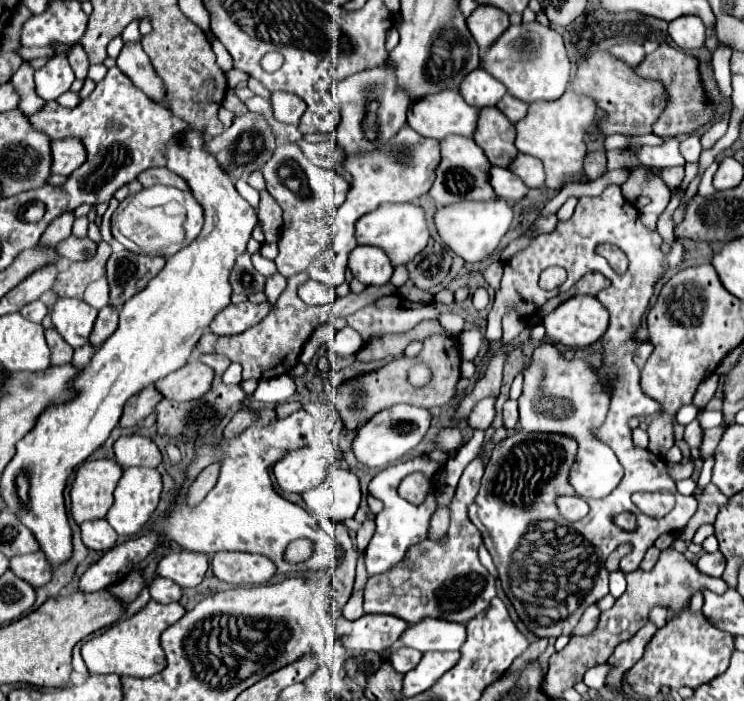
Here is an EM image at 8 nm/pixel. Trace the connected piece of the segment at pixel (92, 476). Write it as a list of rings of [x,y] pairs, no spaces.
[[[114,459],[86,461],[78,467],[70,489],[72,517],[78,525],[90,519],[106,517],[114,505],[114,489],[124,469]]]

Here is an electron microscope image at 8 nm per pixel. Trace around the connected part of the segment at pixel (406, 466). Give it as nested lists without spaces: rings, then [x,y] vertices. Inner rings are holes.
[[[416,457],[416,459],[410,459],[410,461],[404,461],[402,465],[392,465],[392,467],[386,467],[384,471],[380,471],[372,481],[370,481],[370,495],[380,499],[384,503],[384,509],[376,515],[376,533],[364,553],[364,563],[366,563],[366,571],[370,577],[374,575],[380,575],[380,573],[386,573],[390,571],[392,567],[396,567],[396,563],[400,563],[400,559],[404,559],[408,547],[412,547],[414,543],[420,543],[422,539],[426,539],[426,533],[428,533],[428,519],[430,515],[436,511],[436,501],[434,501],[434,493],[430,491],[430,495],[426,497],[426,501],[422,505],[412,505],[408,501],[402,501],[402,497],[398,495],[398,485],[400,481],[408,475],[408,473],[414,473],[414,471],[422,471],[426,475],[432,475],[436,473],[438,469],[438,463],[434,461],[428,461],[426,457]]]

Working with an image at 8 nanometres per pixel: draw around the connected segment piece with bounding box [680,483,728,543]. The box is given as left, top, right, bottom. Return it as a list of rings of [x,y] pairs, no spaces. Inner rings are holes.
[[[708,483],[702,491],[702,495],[698,497],[698,511],[694,513],[694,517],[688,521],[688,525],[684,527],[684,531],[680,531],[680,539],[690,543],[696,529],[700,525],[706,525],[706,523],[714,523],[716,519],[716,513],[718,513],[718,507],[724,505],[728,499],[720,493],[720,489],[714,485],[714,483]]]

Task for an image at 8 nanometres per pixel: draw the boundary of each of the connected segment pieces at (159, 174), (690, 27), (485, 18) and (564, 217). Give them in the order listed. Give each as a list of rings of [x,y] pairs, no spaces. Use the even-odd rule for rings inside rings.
[[[166,167],[148,169],[148,171],[140,173],[138,181],[140,181],[144,187],[162,183],[162,185],[174,185],[174,187],[178,187],[178,189],[182,189],[182,191],[188,191],[188,183],[186,183],[182,177],[178,177],[176,173],[172,173],[170,169],[166,169]]]
[[[684,15],[684,17],[674,19],[670,23],[668,33],[670,33],[672,41],[684,51],[702,49],[706,45],[706,27],[704,27],[702,19],[694,17],[694,15]]]
[[[480,5],[466,19],[466,23],[482,53],[488,47],[492,47],[498,41],[498,37],[504,33],[504,29],[508,29],[510,25],[508,15],[504,15],[504,11],[496,11],[496,7],[480,7]]]
[[[570,197],[560,209],[558,209],[558,213],[556,213],[556,217],[558,217],[558,221],[568,221],[570,217],[572,217],[572,213],[574,213],[574,207],[576,207],[576,201],[578,199],[574,199],[574,197]]]

